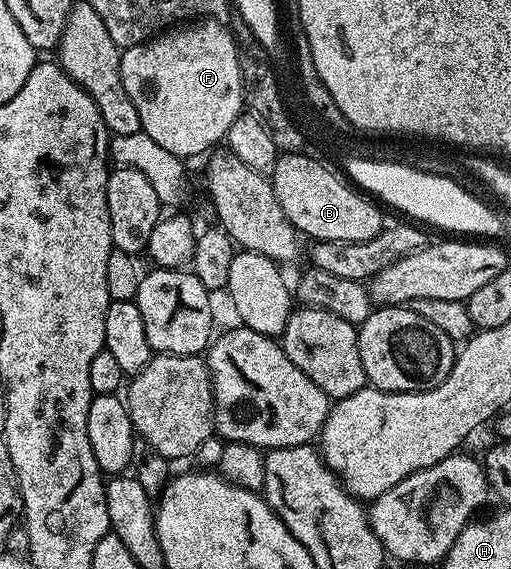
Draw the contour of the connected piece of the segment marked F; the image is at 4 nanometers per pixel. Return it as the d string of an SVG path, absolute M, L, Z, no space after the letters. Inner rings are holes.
M211 18L181 23L150 40L123 49L120 53L120 77L134 110L138 110L140 131L183 160L217 147L217 143L227 137L230 126L234 126L234 118L238 118L246 108L236 38L227 23Z

